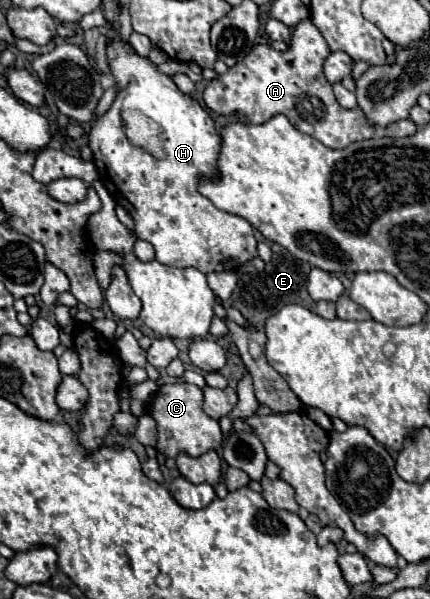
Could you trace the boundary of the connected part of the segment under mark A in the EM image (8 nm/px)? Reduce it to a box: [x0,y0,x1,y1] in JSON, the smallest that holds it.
[203,18,375,148]

